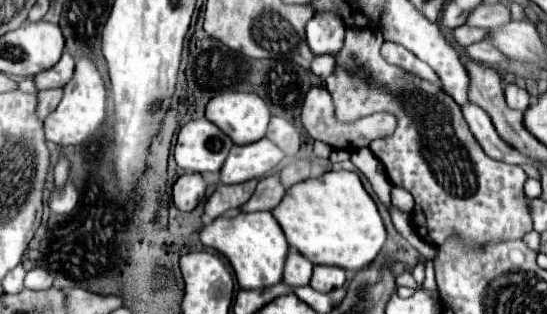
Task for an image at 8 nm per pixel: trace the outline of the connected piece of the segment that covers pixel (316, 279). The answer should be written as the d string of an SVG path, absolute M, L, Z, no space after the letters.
M315 265L315 269L313 269L313 279L311 279L311 287L325 293L325 291L343 287L345 279L347 279L347 277L345 277L345 269L341 269L341 267Z

